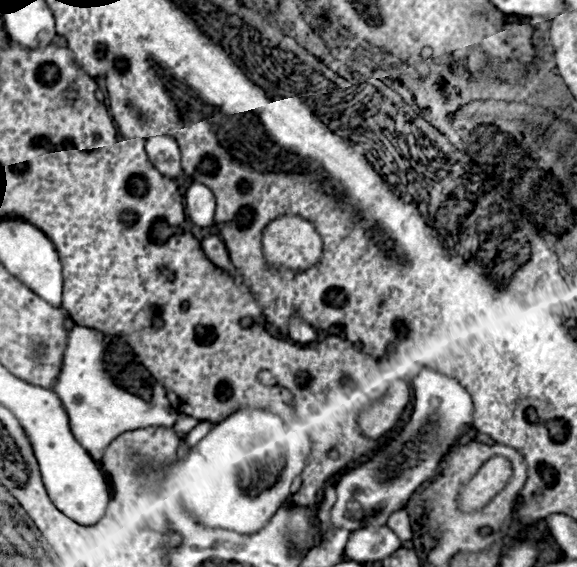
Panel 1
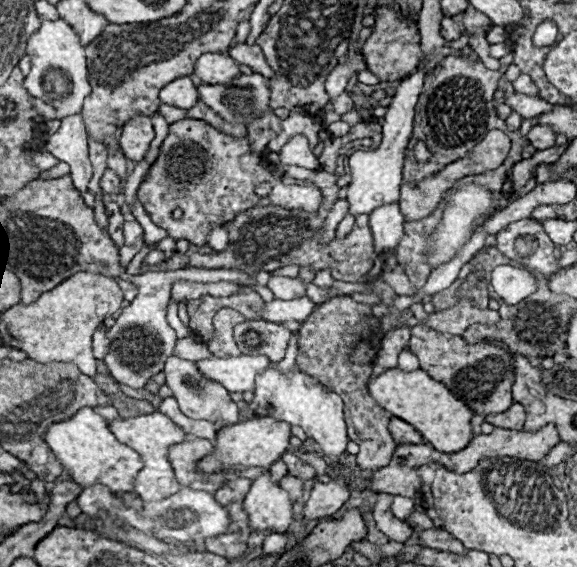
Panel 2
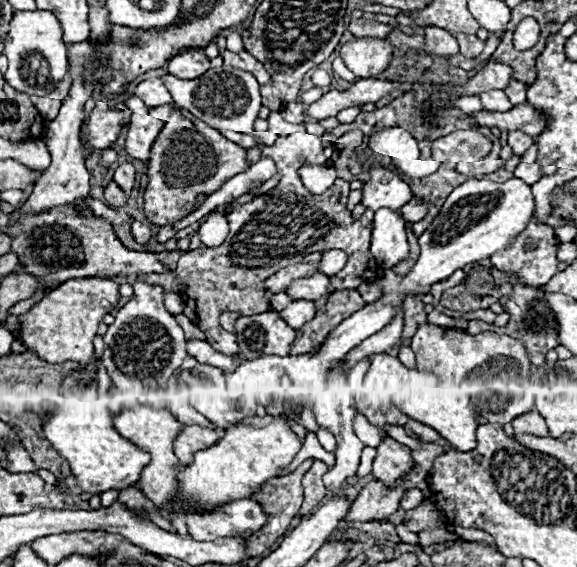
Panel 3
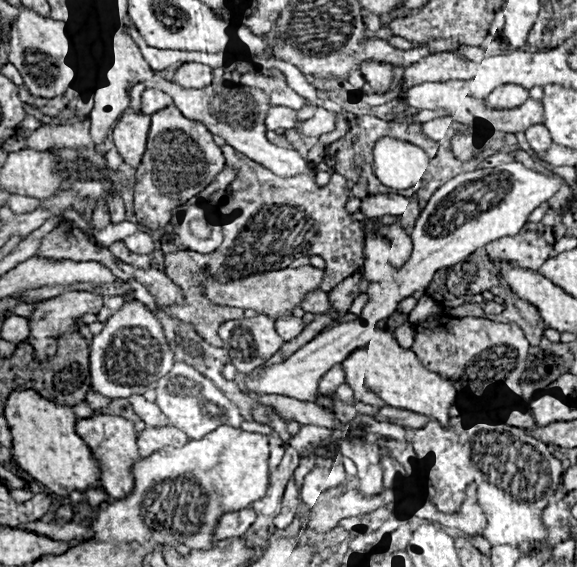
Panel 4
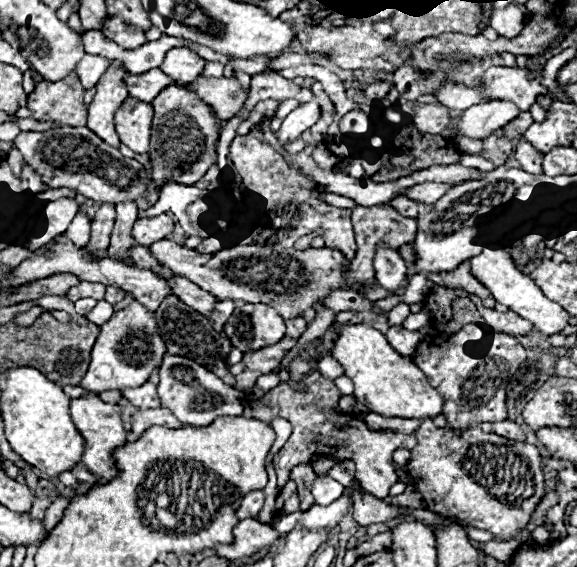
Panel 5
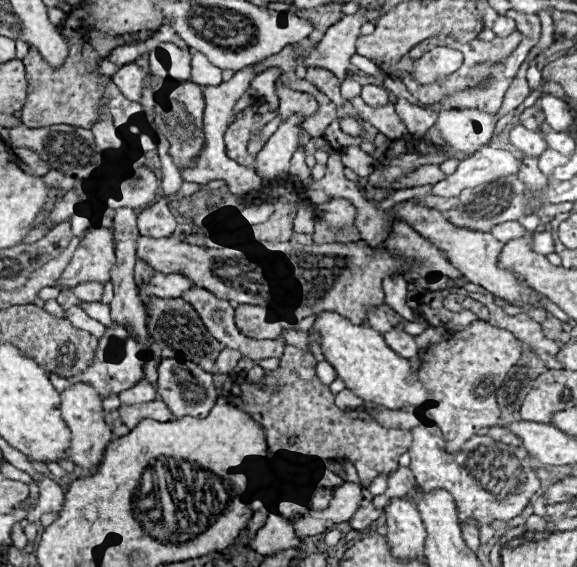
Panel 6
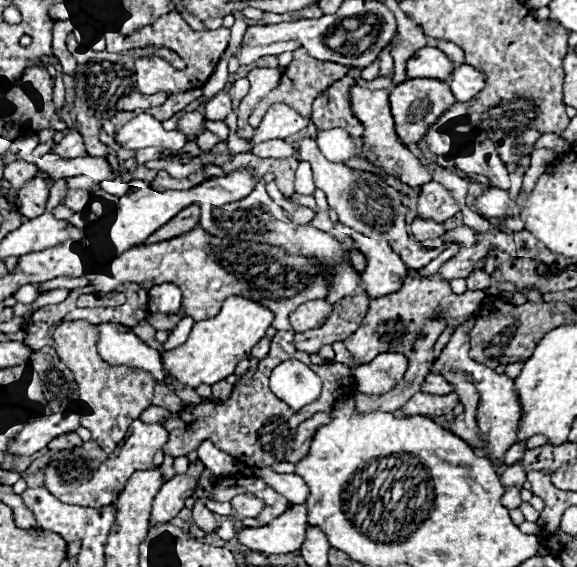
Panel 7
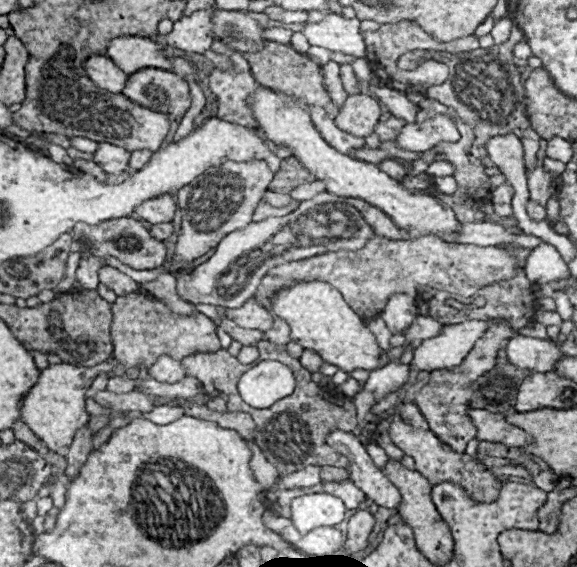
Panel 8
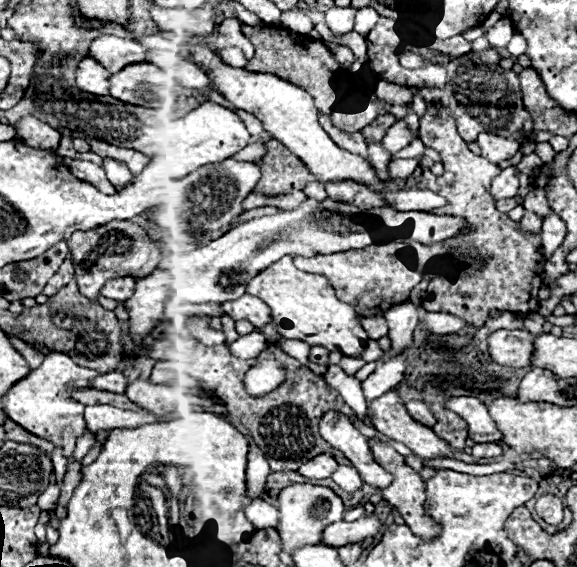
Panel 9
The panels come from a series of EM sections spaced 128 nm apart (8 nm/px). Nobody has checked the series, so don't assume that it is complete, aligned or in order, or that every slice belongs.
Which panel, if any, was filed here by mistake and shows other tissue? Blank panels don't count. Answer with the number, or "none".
1

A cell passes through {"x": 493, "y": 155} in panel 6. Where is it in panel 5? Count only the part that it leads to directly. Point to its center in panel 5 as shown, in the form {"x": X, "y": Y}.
{"x": 429, "y": 193}

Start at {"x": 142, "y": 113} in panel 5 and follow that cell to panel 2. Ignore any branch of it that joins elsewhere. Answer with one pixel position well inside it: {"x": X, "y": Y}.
{"x": 136, "y": 136}

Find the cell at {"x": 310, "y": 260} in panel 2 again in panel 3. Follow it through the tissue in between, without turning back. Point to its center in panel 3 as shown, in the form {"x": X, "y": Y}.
{"x": 276, "y": 231}

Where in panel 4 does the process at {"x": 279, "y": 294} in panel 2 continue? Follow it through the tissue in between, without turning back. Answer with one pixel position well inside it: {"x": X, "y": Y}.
{"x": 319, "y": 302}

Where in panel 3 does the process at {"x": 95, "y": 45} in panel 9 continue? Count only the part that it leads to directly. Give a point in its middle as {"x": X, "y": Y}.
{"x": 191, "y": 64}

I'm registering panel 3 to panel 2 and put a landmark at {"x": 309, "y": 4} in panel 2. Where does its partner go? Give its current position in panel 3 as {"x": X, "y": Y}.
{"x": 291, "y": 2}

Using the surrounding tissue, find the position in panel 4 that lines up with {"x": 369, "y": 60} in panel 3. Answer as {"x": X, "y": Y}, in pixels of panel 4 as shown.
{"x": 383, "y": 72}

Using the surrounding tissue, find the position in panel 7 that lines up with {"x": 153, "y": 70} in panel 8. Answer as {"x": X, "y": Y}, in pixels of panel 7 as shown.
{"x": 434, "y": 73}

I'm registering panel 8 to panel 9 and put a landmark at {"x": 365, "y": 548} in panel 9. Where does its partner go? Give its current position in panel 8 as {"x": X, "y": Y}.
{"x": 365, "y": 553}

